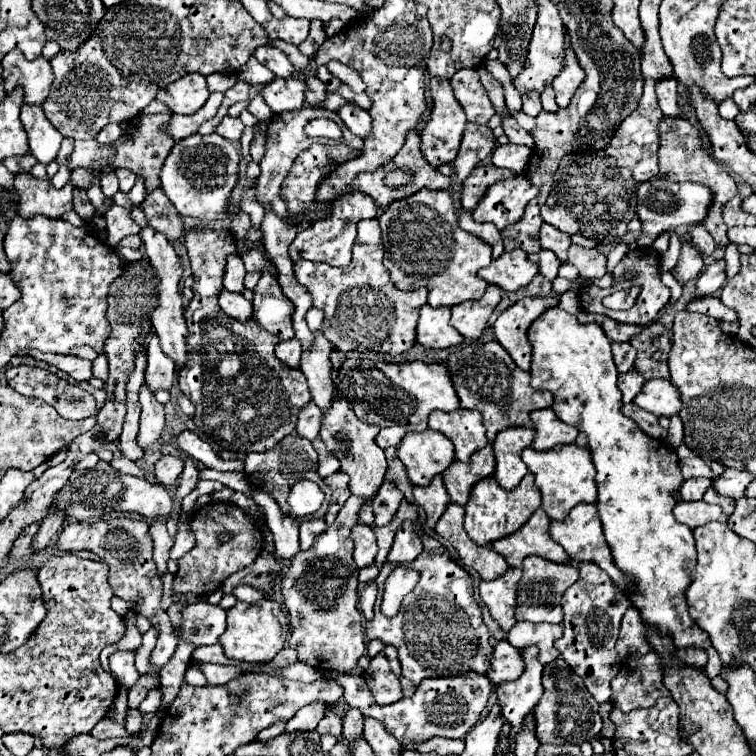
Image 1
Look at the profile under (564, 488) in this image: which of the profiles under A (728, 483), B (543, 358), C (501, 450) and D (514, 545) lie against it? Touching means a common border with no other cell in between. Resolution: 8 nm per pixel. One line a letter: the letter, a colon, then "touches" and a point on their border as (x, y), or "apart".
A: apart
B: touches (593, 467)
C: touches (522, 459)
D: touches (546, 512)

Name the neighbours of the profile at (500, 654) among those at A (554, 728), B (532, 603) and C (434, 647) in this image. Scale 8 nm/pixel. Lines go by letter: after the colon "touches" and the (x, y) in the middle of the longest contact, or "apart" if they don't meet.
A: apart
B: apart
C: touches (490, 660)

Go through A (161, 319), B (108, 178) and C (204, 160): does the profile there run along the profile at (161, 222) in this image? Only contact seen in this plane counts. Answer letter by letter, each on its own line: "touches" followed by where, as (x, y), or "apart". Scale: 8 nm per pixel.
A: touches (161, 232)
B: apart
C: touches (170, 201)

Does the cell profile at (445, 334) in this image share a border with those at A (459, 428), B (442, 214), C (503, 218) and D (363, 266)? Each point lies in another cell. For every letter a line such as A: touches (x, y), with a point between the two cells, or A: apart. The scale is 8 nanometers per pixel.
A: apart
B: touches (438, 306)
C: apart
D: touches (417, 321)

